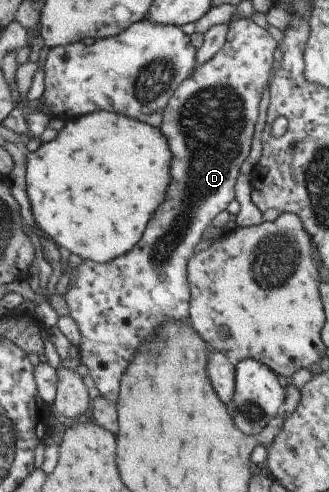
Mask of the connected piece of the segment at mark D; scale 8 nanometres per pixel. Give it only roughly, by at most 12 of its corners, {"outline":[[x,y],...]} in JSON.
{"outline":[[254,19],[176,89],[143,240],[64,294],[102,397],[191,319],[188,263],[237,199],[280,43]]}

